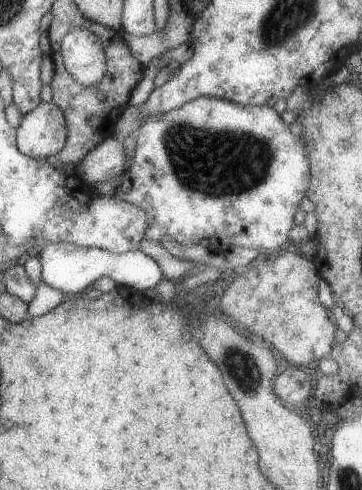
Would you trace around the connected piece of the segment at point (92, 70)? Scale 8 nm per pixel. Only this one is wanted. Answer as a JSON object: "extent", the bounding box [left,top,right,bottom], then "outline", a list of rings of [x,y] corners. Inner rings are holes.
{"extent":[61,27,106,85],"outline":[[[73,27],[61,42],[61,53],[66,70],[83,85],[95,85],[106,74],[101,41],[90,30]]]}

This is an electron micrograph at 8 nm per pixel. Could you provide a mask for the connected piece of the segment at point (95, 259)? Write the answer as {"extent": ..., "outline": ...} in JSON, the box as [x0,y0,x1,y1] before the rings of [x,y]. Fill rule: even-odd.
{"extent":[38,241,162,296],"outline":[[[66,241],[48,243],[38,250],[42,278],[48,287],[60,290],[64,295],[80,296],[92,287],[95,280],[109,276],[120,288],[130,286],[137,291],[155,287],[162,278],[156,260],[138,250],[116,254],[104,249],[81,247]]]}

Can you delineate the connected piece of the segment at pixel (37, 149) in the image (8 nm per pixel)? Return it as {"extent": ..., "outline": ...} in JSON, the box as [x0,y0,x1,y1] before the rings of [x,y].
{"extent":[16,101,68,160],"outline":[[[54,101],[30,109],[16,130],[17,147],[33,159],[46,160],[57,155],[68,138],[64,113]]]}

